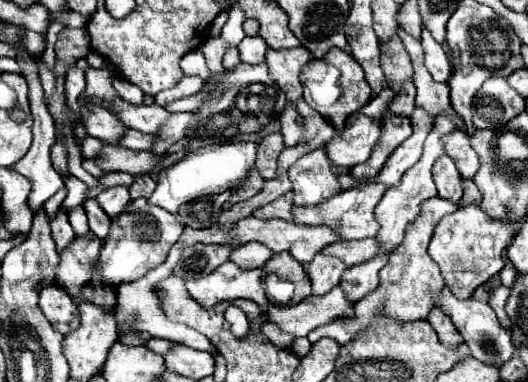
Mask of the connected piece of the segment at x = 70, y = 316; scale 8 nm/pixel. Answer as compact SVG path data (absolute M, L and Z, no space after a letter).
M43 288L39 294L39 308L59 334L69 334L79 326L77 304L63 288Z

